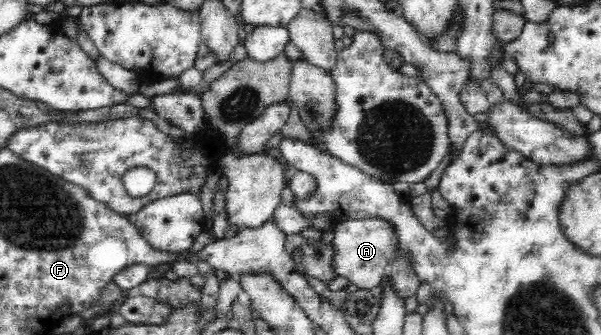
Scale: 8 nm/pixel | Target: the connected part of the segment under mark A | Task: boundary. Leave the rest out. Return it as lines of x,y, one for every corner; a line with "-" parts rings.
380,218
348,220
337,223
329,233
329,239
336,255
333,256
333,269
337,277
343,277
360,289
372,289
380,285
384,277
384,267
394,258
396,232
392,224

